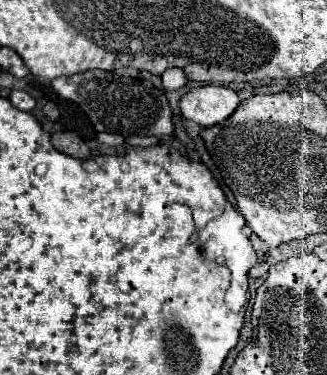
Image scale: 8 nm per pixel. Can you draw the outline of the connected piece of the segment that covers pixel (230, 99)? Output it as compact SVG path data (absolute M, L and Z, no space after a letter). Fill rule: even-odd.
M202 85L194 87L180 99L180 111L188 121L202 127L212 127L222 123L234 113L240 99L234 89L226 85Z

